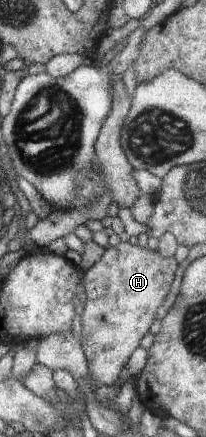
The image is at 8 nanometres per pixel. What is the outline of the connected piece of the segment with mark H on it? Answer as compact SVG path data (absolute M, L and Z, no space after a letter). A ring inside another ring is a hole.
M120 242L116 246L105 248L104 255L87 271L82 272L81 281L85 287L87 299L82 320L81 346L86 353L86 363L94 380L97 391L102 385L108 388L119 378L124 364L134 350L139 348L139 342L149 332L156 310L161 306L175 278L178 263L174 257L163 257L158 251L145 249L139 245Z

